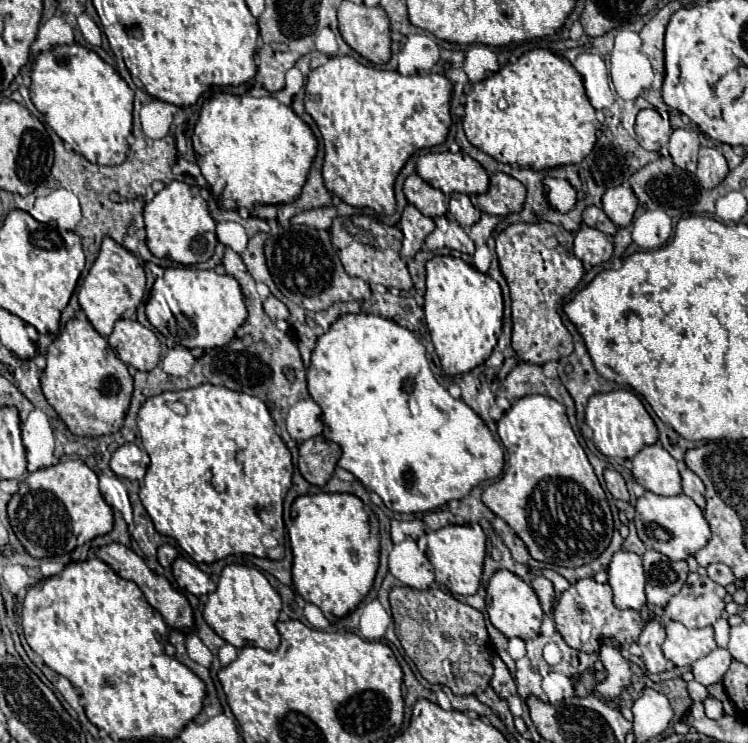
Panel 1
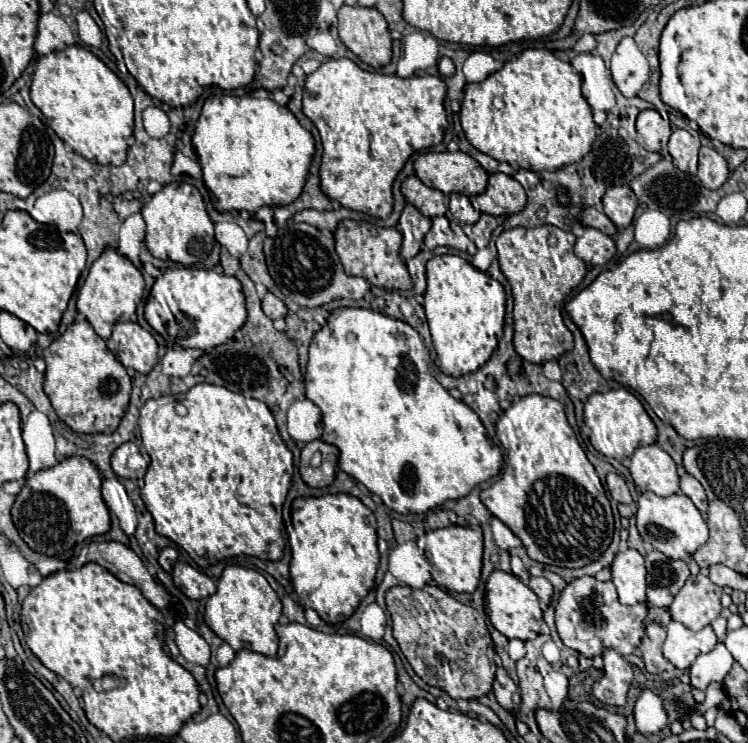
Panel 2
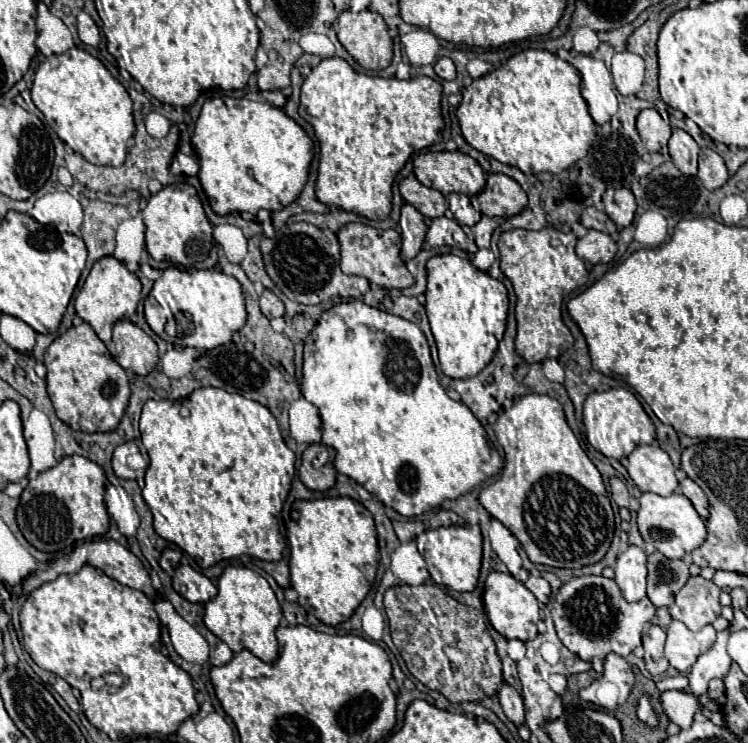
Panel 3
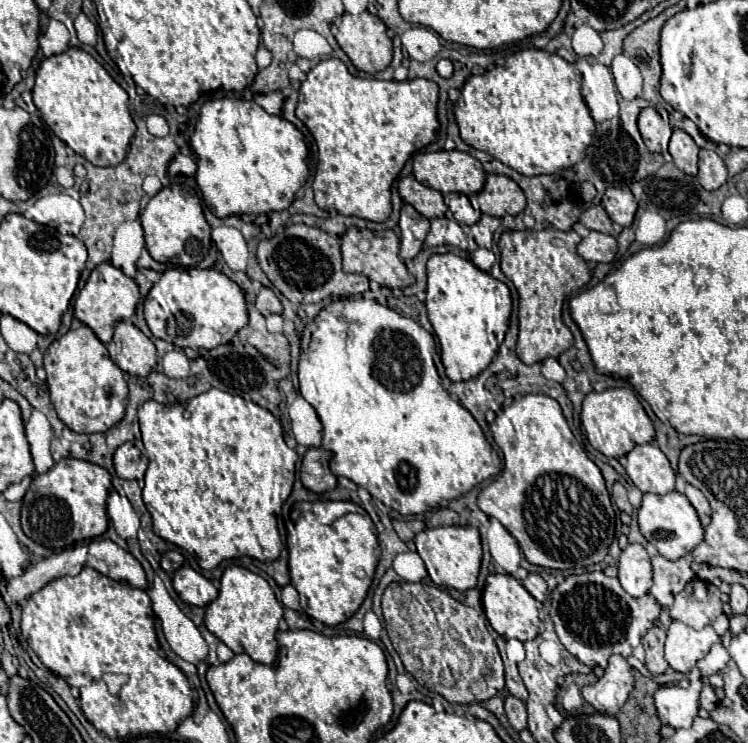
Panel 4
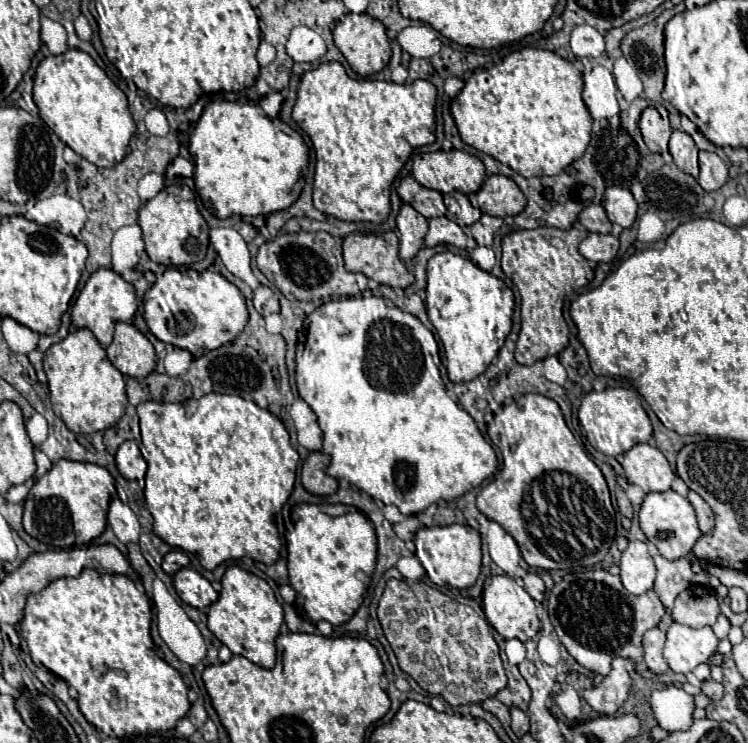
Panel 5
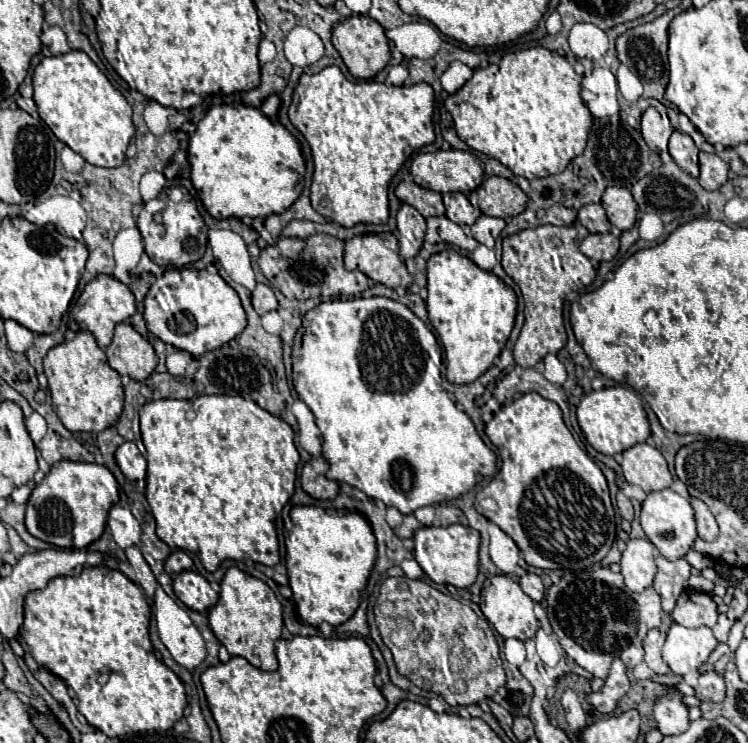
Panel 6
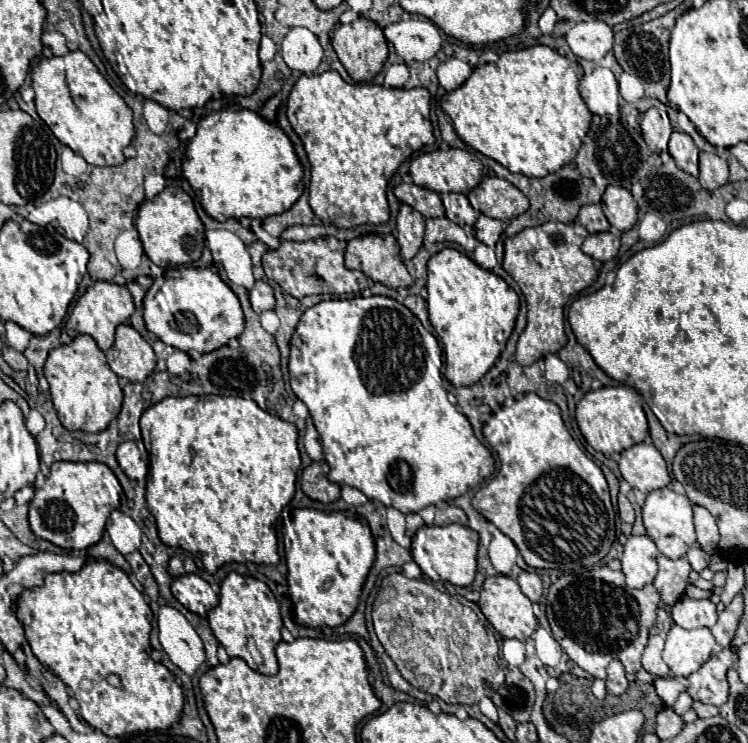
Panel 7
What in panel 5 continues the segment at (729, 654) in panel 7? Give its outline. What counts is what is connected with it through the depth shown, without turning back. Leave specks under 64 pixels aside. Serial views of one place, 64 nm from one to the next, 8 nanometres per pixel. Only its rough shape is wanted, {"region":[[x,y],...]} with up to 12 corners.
{"region":[[714,680],[702,684],[702,692],[712,700],[720,700],[724,694],[722,684]]}

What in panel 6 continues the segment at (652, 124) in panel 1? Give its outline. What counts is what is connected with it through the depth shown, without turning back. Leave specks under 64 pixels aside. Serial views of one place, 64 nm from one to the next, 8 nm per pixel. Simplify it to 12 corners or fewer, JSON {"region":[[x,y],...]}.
{"region":[[652,106],[642,114],[642,136],[650,150],[666,154],[674,128]]}

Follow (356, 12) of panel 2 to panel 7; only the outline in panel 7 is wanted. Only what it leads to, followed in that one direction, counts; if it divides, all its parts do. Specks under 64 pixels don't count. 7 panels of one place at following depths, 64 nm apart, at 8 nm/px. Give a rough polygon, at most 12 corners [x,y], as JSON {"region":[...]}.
{"region":[[362,16],[334,28],[332,46],[356,82],[388,58],[382,28]]}

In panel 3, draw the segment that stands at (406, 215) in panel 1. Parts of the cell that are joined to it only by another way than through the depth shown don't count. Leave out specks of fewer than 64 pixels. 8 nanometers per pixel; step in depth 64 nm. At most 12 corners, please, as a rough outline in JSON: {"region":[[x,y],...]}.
{"region":[[404,204],[398,224],[402,258],[414,258],[424,244],[430,218]]}

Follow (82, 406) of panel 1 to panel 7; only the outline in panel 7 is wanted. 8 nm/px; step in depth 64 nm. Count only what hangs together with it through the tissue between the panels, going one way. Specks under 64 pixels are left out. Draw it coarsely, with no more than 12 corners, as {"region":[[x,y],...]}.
{"region":[[88,334],[54,348],[44,376],[66,430],[102,432],[122,388]]}

